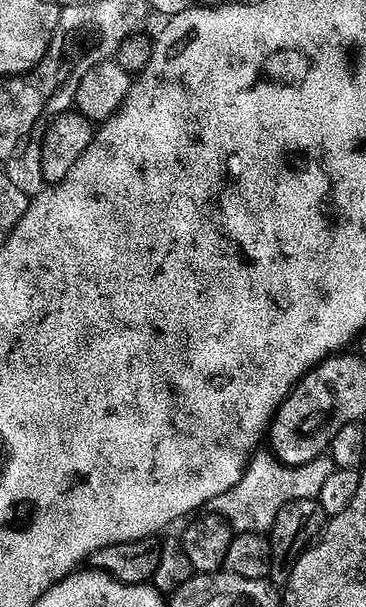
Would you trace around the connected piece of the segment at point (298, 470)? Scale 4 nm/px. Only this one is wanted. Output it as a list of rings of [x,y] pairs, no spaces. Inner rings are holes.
[[[257,449],[256,453],[248,459],[248,467],[242,472],[242,480],[234,484],[234,488],[226,488],[222,496],[214,496],[207,509],[227,520],[237,534],[254,532],[262,534],[271,531],[274,516],[278,516],[278,508],[282,504],[290,504],[290,500],[306,500],[315,498],[322,492],[322,484],[336,470],[331,457],[321,456],[310,460],[306,464],[288,466],[279,462],[267,449]]]

